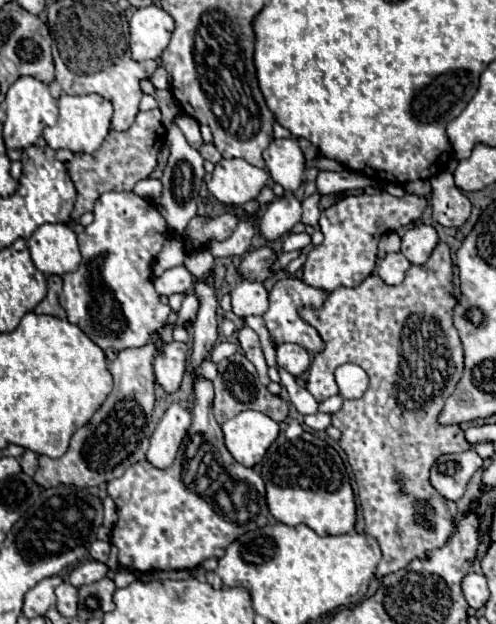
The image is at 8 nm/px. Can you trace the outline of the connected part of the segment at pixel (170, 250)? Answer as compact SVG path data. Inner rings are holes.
M170 235L162 247L162 251L156 257L156 265L154 265L154 277L160 277L166 269L180 265L184 261L186 253L184 253L184 243L180 235Z

